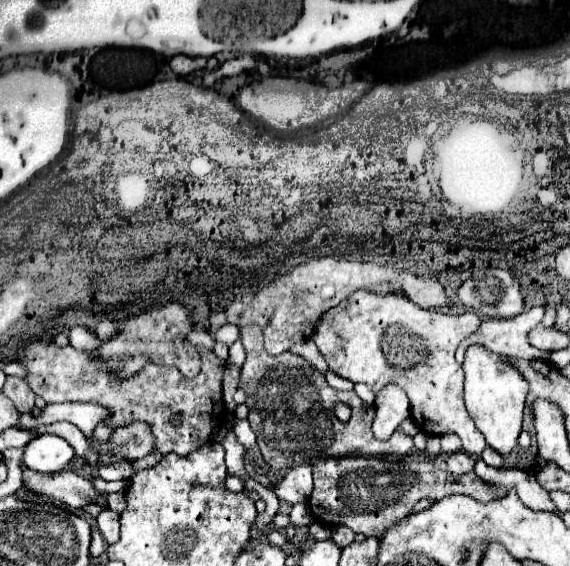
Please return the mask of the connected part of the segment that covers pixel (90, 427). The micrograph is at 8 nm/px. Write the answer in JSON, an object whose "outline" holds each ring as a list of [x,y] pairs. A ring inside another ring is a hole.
{"outline":[[[63,402],[63,404],[47,404],[39,416],[21,414],[21,428],[31,430],[41,424],[53,424],[57,420],[67,420],[75,424],[85,436],[93,434],[95,426],[109,416],[107,408],[101,408],[99,404],[91,402]]]}

